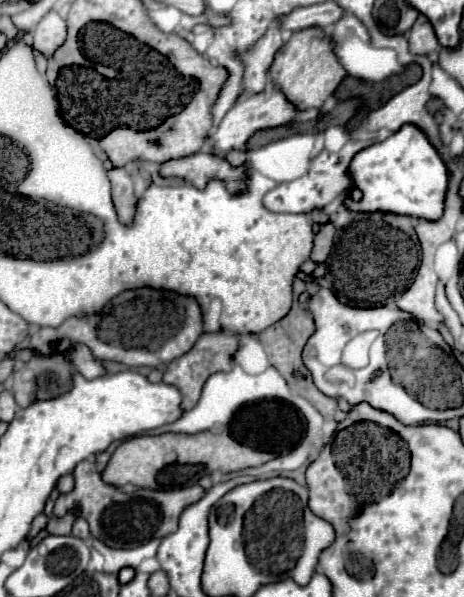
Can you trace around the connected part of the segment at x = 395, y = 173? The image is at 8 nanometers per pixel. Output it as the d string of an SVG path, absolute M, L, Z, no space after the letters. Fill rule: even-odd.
M404 125L386 141L374 143L360 151L350 163L350 175L354 187L364 193L360 203L348 199L348 209L352 211L398 213L428 221L438 221L438 217L442 217L448 169L440 153L426 139L426 133L422 133L416 125Z

